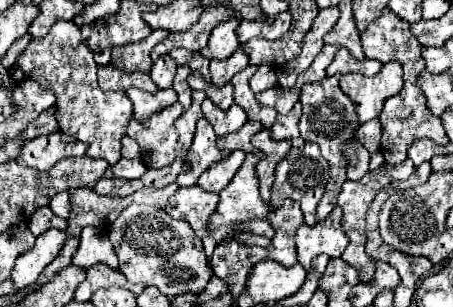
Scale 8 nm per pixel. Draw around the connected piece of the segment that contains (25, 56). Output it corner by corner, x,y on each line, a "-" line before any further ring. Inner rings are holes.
60,20
46,36
33,38
20,53
16,65
24,69
26,77
34,79
42,87
50,81
48,87
58,95
56,121
62,133
84,141
88,145
86,155
90,157
102,157
110,165
120,161
120,139
132,117
132,103
124,93
102,93
98,89
98,65
92,59
92,51
82,45
81,30
73,21

